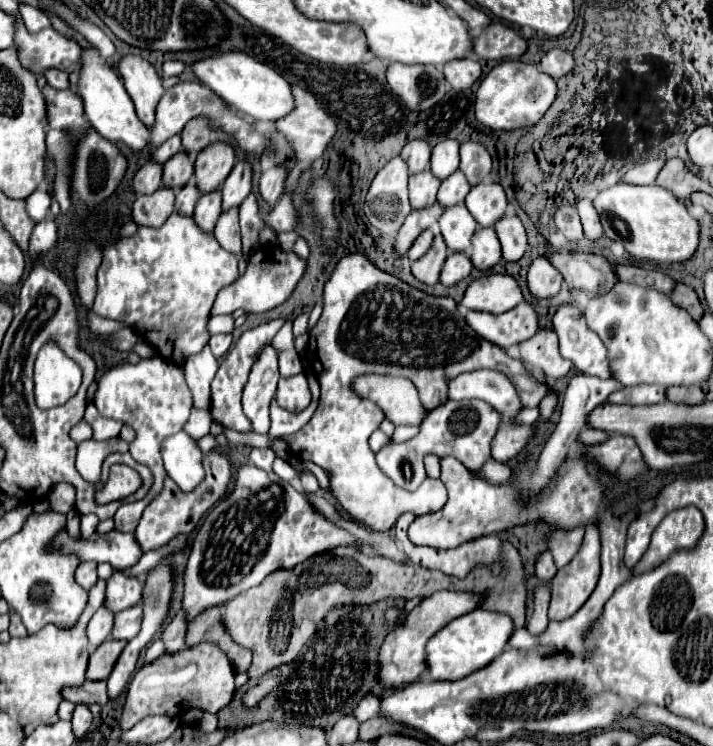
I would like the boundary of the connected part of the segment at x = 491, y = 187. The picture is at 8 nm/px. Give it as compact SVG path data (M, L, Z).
M481 182L471 188L471 192L465 198L465 204L481 226L491 226L505 214L507 196L501 184Z

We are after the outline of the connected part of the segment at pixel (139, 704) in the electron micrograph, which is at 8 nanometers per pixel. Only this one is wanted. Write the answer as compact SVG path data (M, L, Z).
M201 642L201 646L193 646L177 654L161 654L157 660L147 662L133 676L121 716L121 728L127 730L151 714L167 714L177 718L181 708L219 712L231 702L233 690L235 670L229 666L229 658L225 658L225 654L221 654L221 650L211 642Z

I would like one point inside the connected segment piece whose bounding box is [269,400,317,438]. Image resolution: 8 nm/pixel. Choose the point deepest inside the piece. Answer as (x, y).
(283, 423)

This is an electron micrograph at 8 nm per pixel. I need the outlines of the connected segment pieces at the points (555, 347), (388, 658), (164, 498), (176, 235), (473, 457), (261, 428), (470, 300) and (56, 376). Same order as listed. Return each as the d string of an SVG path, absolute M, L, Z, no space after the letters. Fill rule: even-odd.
M553 330L537 332L533 338L521 342L519 348L525 368L535 374L543 374L549 386L555 386L557 380L571 372L571 362L559 354L559 342Z
M439 590L437 594L425 598L417 608L413 608L405 616L405 620L393 632L387 634L379 654L379 666L381 666L379 684L383 684L385 688L391 688L391 686L403 686L403 684L415 682L421 676L421 672L425 672L425 646L429 638L433 638L433 634L453 618L459 618L461 614L467 614L469 610L475 610L475 608L477 608L477 598L473 598L469 590L465 592Z
M221 450L207 452L203 456L203 468L205 468L205 478L191 492L183 492L169 476L165 476L165 486L161 494L157 494L157 498L153 498L153 502L145 508L145 514L141 516L141 522L135 530L135 538L139 540L145 552L167 544L175 534L181 534L181 532L189 534L191 530L195 530L201 518L227 494L227 488L231 482L231 460L227 458L227 454Z
M171 214L171 218L159 226L149 228L141 226L135 236L121 238L117 244L111 244L103 250L103 262L97 270L97 296L93 304L93 312L103 318L123 320L133 324L133 328L157 350L157 354L165 360L183 366L185 358L201 352L201 348L209 342L209 334L205 330L211 306L215 302L217 292L223 286L229 286L239 276L237 272L237 256L229 254L213 234L203 232L193 216Z
M449 400L447 404L431 410L431 414L423 420L419 436L407 440L407 442L395 442L391 440L377 452L377 464L379 468L403 490L417 490L423 480L427 478L423 468L423 458L427 454L435 456L455 456L461 460L463 466L469 470L479 470L489 458L491 458L491 442L501 426L501 414L493 410L483 400Z
M269 344L259 354L243 390L243 412L251 420L253 432L257 434L267 434L269 430L269 402L275 396L277 382L277 350Z
M487 274L475 278L465 294L461 304L467 310L485 310L493 314L507 312L521 304L523 294L513 276L507 274Z
M49 340L35 360L35 400L47 410L67 402L81 386L81 368L55 340Z

